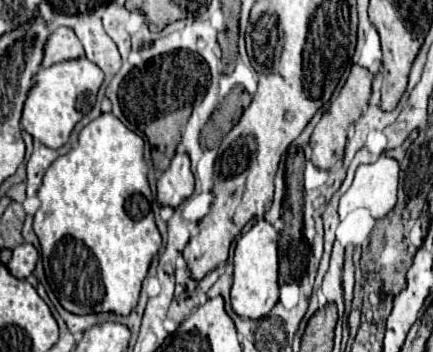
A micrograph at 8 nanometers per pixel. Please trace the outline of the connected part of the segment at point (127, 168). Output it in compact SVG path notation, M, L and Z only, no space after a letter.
M101 113L81 129L77 147L49 165L37 197L41 207L35 213L33 231L41 243L47 281L61 305L75 315L103 311L129 315L137 305L141 281L149 271L151 259L161 247L161 233L151 211L153 195L143 161L143 139L129 131L113 113Z

